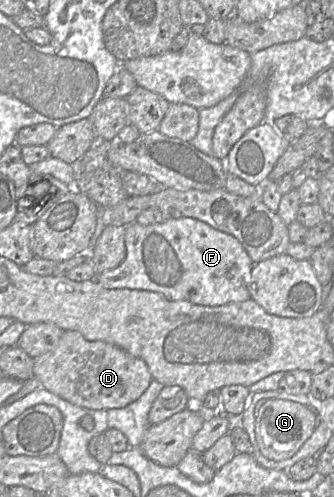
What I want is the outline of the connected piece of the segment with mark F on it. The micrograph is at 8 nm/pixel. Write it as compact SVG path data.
M190 217L167 219L152 225L141 225L135 221L126 226L125 247L124 260L114 269L95 275L92 279L94 282L106 289L147 290L173 301L187 301L203 306L219 306L251 298L249 279L254 262L234 236L203 221Z

